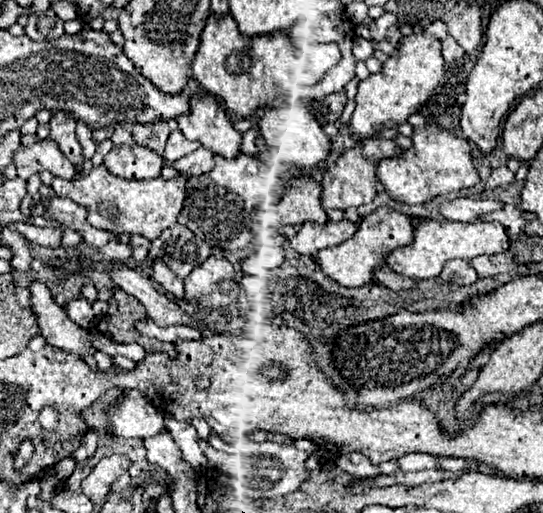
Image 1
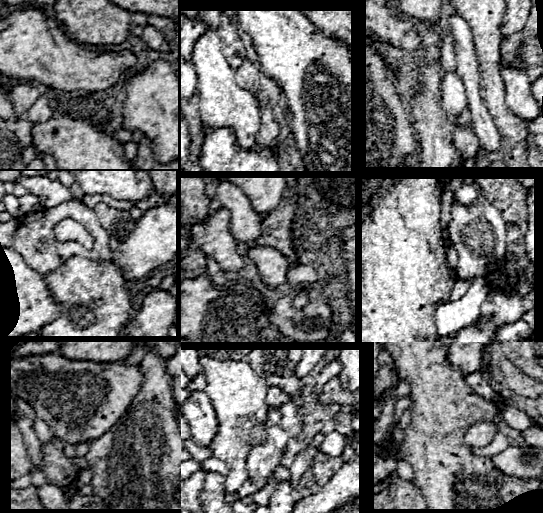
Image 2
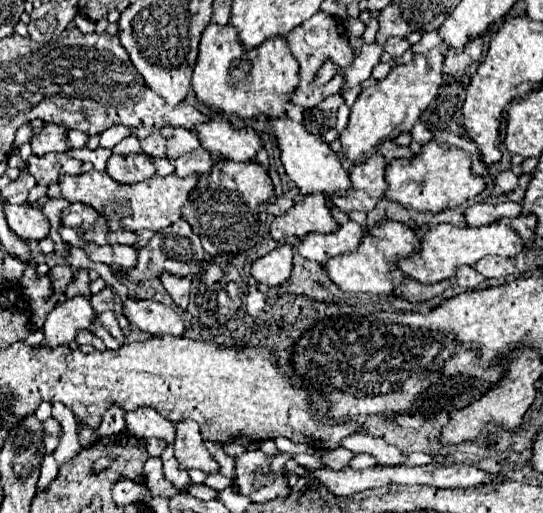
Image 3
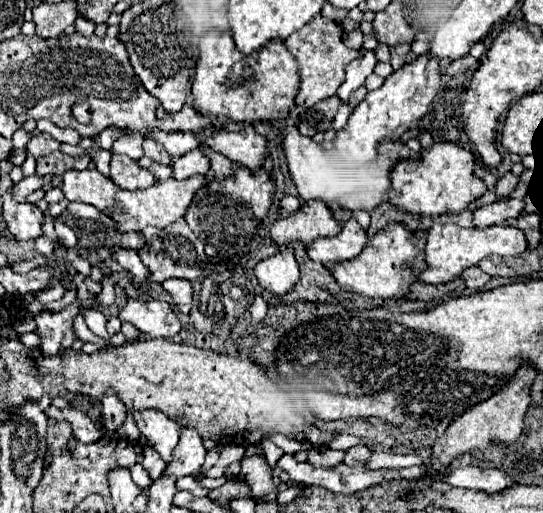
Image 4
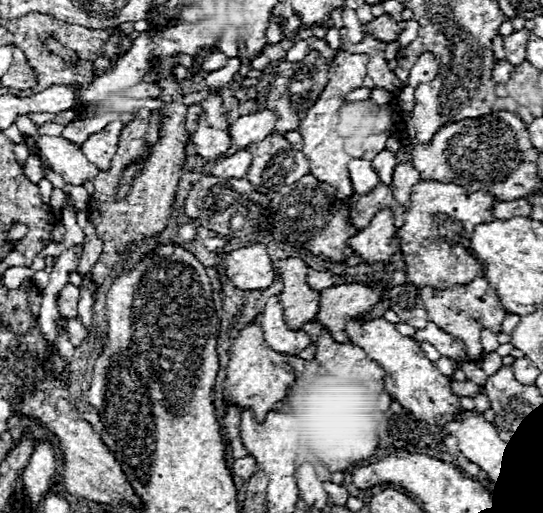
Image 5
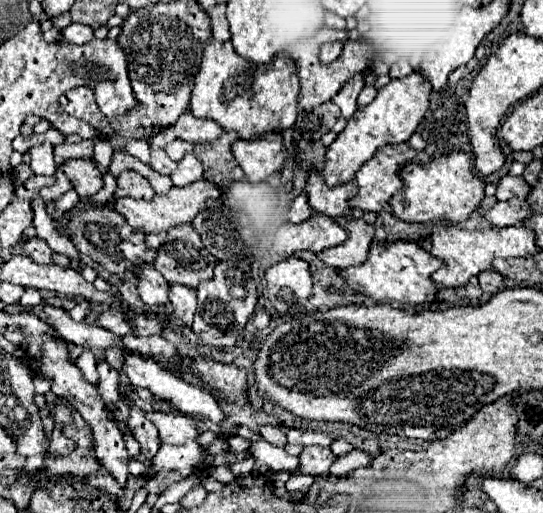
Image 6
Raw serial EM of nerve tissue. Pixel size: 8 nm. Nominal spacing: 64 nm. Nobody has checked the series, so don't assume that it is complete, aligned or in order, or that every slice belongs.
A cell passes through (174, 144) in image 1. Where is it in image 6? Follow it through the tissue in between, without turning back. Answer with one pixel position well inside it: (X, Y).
(176, 150)

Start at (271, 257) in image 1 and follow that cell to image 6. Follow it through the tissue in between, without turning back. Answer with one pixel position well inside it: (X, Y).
(290, 284)

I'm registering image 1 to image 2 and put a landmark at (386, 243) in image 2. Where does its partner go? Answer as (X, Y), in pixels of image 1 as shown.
(271, 379)

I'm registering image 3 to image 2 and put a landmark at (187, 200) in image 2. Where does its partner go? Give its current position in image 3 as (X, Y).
(347, 192)

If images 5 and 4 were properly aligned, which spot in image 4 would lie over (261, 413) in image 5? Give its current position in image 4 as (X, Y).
(428, 263)

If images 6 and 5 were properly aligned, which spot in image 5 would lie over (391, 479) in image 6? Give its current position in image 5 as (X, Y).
(46, 371)

